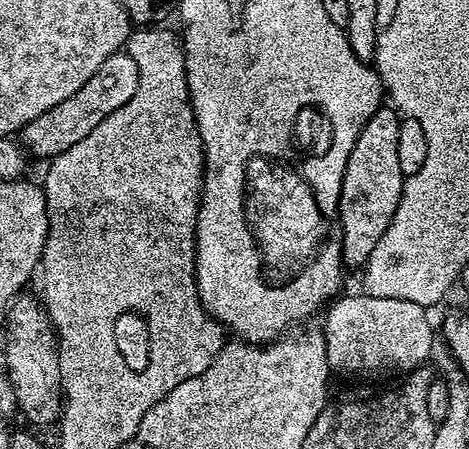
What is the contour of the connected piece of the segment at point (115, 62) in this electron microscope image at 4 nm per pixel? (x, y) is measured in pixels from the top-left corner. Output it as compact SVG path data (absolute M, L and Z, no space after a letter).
M126 52L109 56L109 60L105 60L105 64L101 64L101 68L97 68L97 72L89 76L89 80L81 84L81 88L77 88L77 92L73 92L65 100L61 100L61 104L49 108L49 112L37 116L28 126L23 127L21 142L26 153L36 154L44 160L64 154L66 150L73 148L73 144L85 140L85 136L89 136L89 132L93 132L93 128L97 128L97 124L101 124L105 116L117 112L117 108L126 104L133 92L137 92L138 83L137 64L133 64Z

